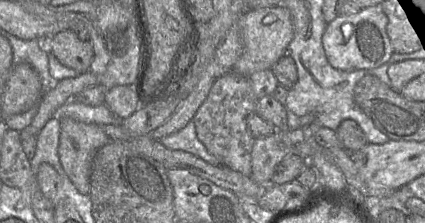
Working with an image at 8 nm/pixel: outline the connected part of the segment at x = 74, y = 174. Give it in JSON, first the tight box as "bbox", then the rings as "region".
{"bbox":[58,118,110,193],"region":[[[63,118],[58,146],[61,165],[77,190],[90,193],[92,160],[98,149],[110,141],[103,127]]]}

